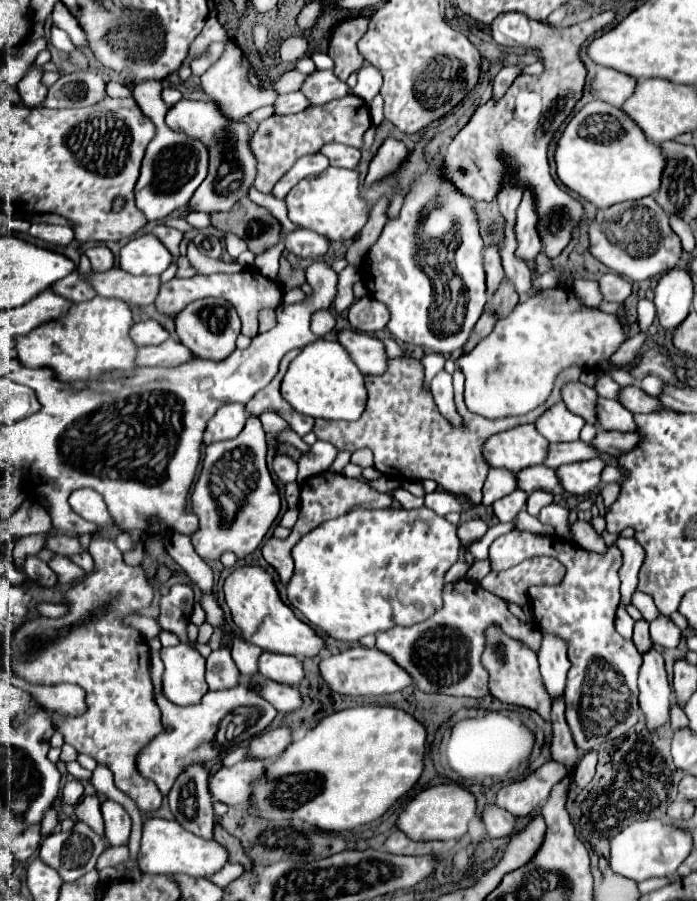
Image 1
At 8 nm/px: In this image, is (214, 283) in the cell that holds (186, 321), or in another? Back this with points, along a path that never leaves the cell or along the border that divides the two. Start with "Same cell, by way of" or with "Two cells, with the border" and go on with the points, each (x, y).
Two cells, with the border (174, 321), (182, 312), (182, 309), (185, 309), (186, 305), (189, 305), (191, 302), (208, 297), (223, 297), (233, 305), (241, 319), (241, 334)

